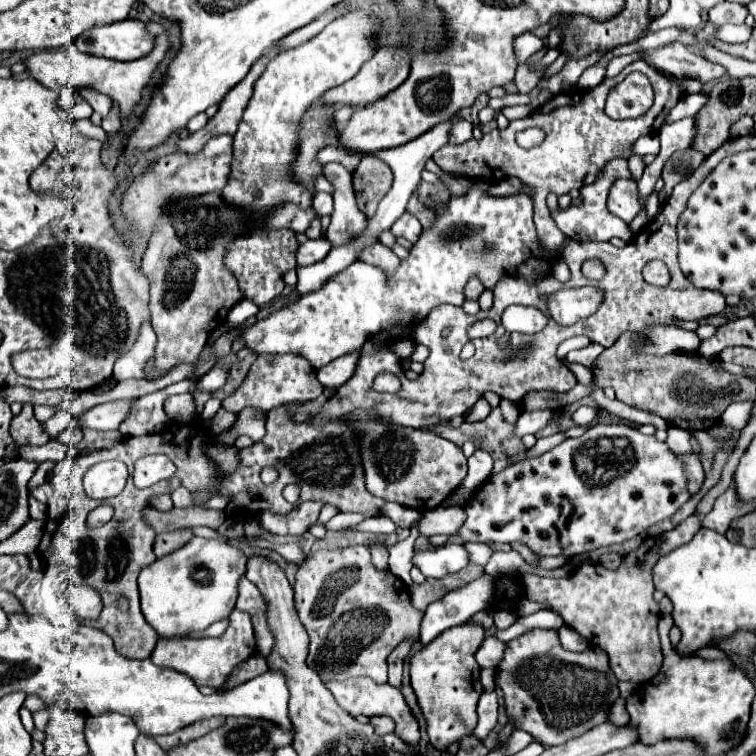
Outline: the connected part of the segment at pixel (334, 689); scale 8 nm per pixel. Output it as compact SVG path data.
M359 677L359 679L349 679L349 681L333 681L333 683L325 683L325 687L335 695L339 707L343 707L347 713L351 715L387 715L397 723L397 737L401 737L405 743L409 743L411 747L419 745L419 723L413 717L411 709L407 707L403 695L399 689L391 687L389 683L379 685L369 677Z

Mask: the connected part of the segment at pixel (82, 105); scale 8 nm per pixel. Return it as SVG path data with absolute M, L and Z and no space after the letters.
M77 101L77 105L75 105L75 109L71 111L71 117L69 117L69 125L75 125L79 119L89 119L91 117L91 113L93 113L93 109L91 109L91 105L87 103L87 101Z

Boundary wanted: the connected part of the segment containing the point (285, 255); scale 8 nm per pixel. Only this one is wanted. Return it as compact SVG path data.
M253 227L249 235L235 239L229 245L225 265L237 277L243 295L247 299L253 299L257 305L263 305L283 293L283 287L285 287L283 273L297 265L295 263L297 247L299 247L299 243L295 239L295 231L289 231L289 229L279 229L279 231L267 229L265 231L265 229Z

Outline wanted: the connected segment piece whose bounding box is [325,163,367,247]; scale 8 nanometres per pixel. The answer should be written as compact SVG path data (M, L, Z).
M327 163L325 175L335 187L335 211L331 215L331 225L327 227L327 239L333 243L333 247L339 247L365 231L367 217L359 211L355 203L351 173L339 163Z

